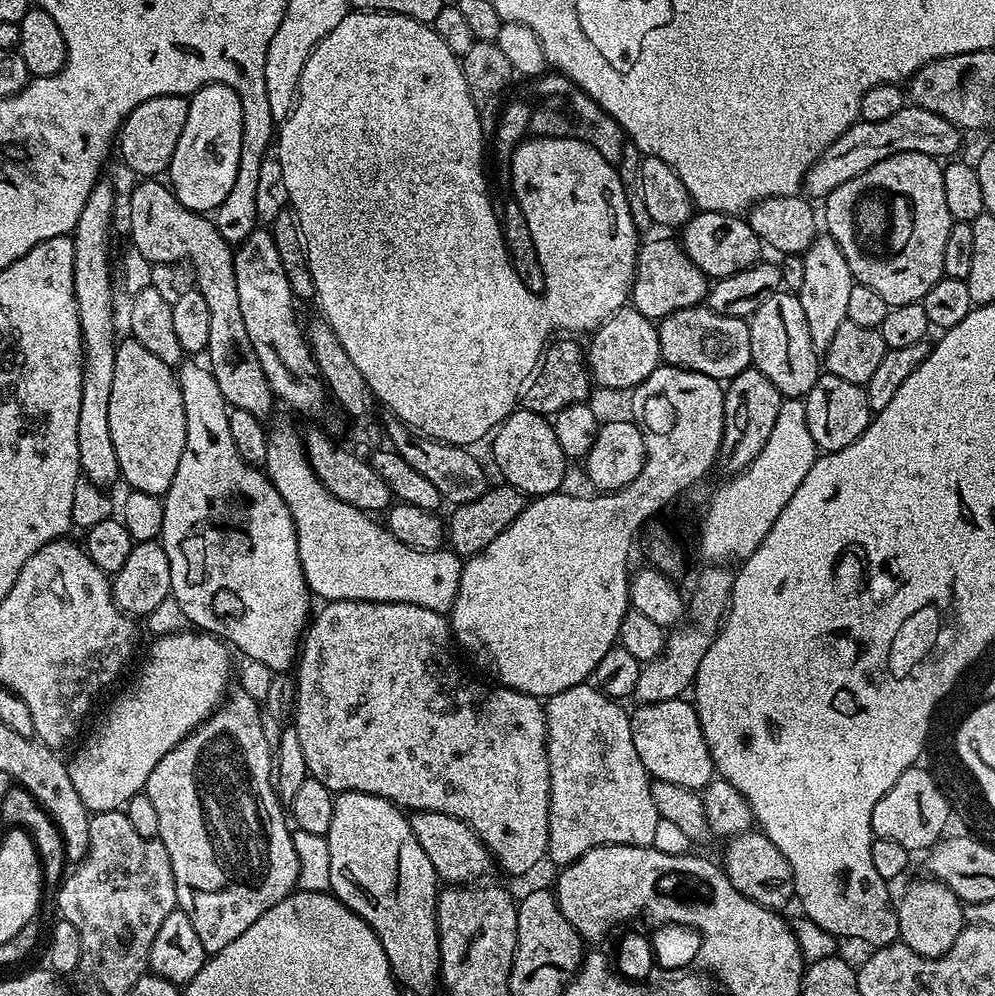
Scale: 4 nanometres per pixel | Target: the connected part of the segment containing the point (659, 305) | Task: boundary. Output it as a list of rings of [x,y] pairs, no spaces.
[[[652,240],[649,244],[641,243],[636,254],[636,281],[632,283],[631,307],[638,309],[647,320],[659,322],[664,317],[674,314],[674,310],[695,308],[707,297],[710,287],[709,277],[694,264],[684,253],[683,247],[672,240]]]

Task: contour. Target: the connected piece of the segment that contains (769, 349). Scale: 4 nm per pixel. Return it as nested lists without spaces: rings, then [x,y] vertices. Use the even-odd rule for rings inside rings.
[[[787,290],[775,292],[748,320],[750,330],[751,367],[756,368],[774,386],[778,386],[781,397],[797,396],[803,398],[814,386],[814,382],[822,375],[822,360],[811,341],[805,311],[799,295]]]

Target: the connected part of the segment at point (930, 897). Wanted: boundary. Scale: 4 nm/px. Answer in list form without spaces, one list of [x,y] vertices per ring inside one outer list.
[[[925,878],[916,880],[904,892],[904,897],[899,897],[895,905],[900,927],[900,940],[910,950],[922,954],[926,958],[938,958],[954,946],[958,934],[966,927],[964,918],[965,905],[941,880]]]

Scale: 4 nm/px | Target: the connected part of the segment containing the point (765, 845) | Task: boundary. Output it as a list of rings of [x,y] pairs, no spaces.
[[[753,830],[731,837],[727,844],[728,849],[724,852],[722,867],[730,878],[734,890],[742,893],[747,900],[761,904],[763,908],[784,910],[788,903],[793,903],[796,887],[794,874],[790,870],[790,862],[786,862],[782,850],[778,850],[778,846],[770,842],[770,838],[766,838],[759,830]]]

